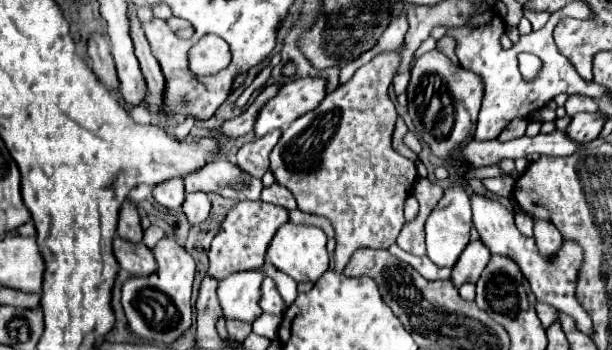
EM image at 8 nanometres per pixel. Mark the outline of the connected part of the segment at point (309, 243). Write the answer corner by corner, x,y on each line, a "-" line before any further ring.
286,223
276,231
276,235
274,235
274,239
272,239
270,247
268,247
268,259
272,261
272,265
278,271
290,275
296,283
304,283
304,281
316,283
324,275
324,271
328,269
326,235
318,227

